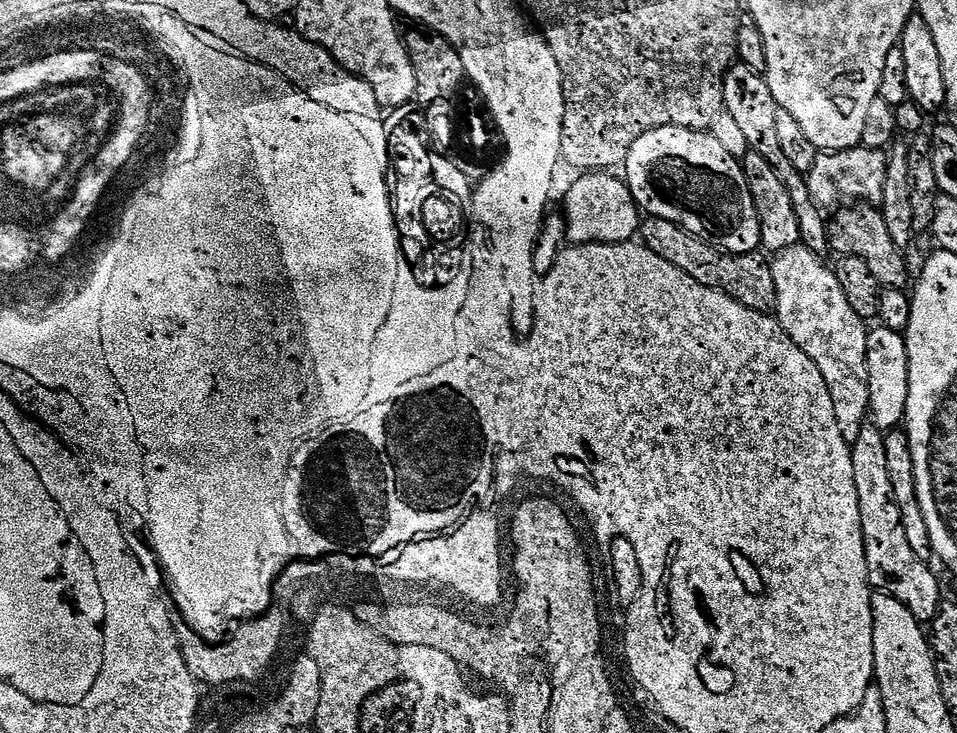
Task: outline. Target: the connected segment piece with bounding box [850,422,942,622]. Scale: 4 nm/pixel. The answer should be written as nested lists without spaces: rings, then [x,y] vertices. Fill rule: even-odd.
[[[870,422],[865,423],[858,442],[850,445],[854,462],[854,486],[858,486],[858,510],[862,510],[862,534],[866,546],[868,583],[876,592],[885,592],[898,598],[910,614],[921,622],[930,622],[940,613],[940,584],[929,565],[910,550],[906,530],[902,530],[902,514],[898,514],[898,502],[894,502],[894,490],[890,486],[890,470],[886,466],[885,433],[879,432]]]

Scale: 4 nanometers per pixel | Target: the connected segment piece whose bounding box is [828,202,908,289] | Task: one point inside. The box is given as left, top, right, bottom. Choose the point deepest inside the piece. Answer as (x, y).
(859, 230)

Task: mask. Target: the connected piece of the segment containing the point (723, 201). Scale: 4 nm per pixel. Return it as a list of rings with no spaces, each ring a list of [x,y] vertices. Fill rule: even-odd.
[[[674,126],[644,132],[624,159],[623,179],[641,213],[674,222],[722,252],[757,251],[758,210],[754,210],[754,198],[750,198],[750,186],[746,186],[744,165],[712,134],[708,130]]]

